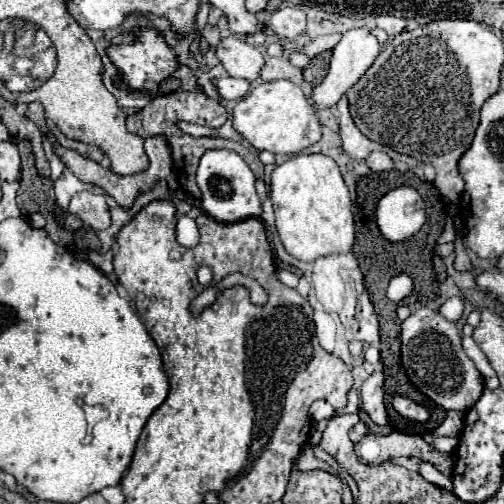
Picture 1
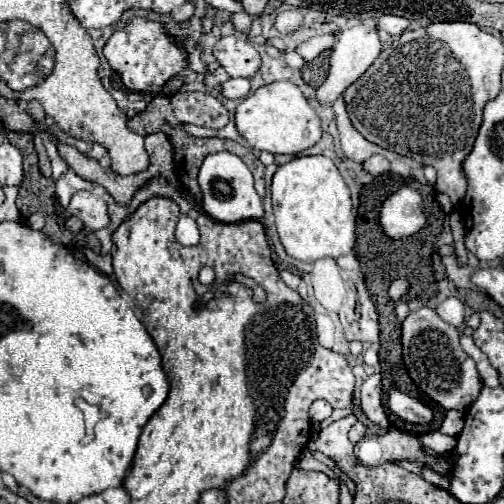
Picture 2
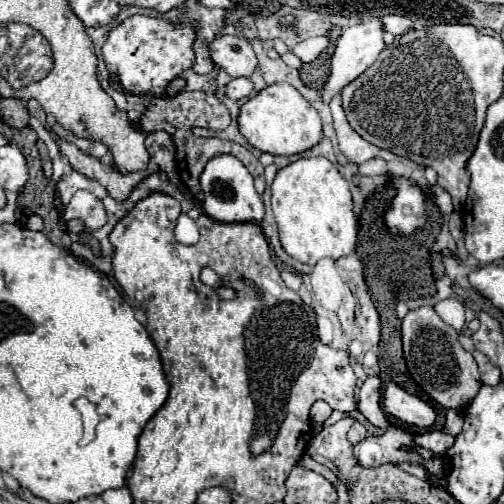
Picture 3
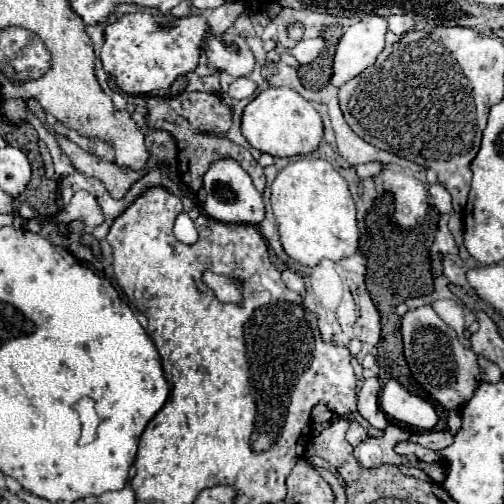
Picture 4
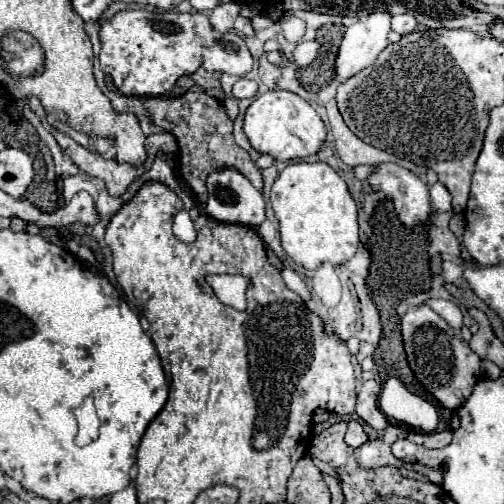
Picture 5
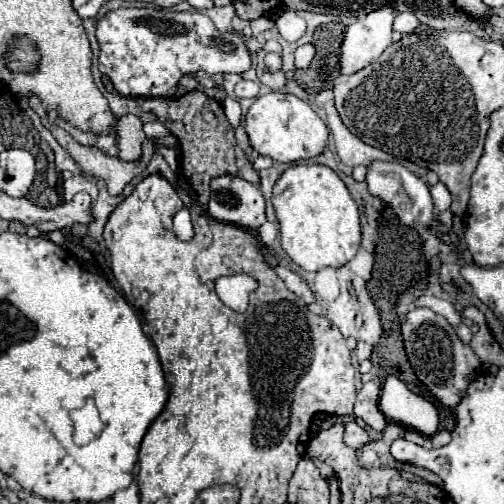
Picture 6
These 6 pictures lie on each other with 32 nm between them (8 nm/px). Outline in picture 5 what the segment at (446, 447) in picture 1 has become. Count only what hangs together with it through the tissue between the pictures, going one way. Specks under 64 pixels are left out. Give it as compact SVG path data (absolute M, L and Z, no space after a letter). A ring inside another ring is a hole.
M410 432L408 440L414 444L420 444L424 448L444 448L446 444L452 442L452 432L432 432L432 434Z

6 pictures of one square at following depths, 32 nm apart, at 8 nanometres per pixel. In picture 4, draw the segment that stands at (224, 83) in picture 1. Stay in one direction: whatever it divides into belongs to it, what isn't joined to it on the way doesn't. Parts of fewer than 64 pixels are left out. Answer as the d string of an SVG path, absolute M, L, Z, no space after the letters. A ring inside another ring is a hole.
M238 78L232 86L230 86L230 98L234 100L242 100L242 98L252 98L256 92L256 84L248 78Z

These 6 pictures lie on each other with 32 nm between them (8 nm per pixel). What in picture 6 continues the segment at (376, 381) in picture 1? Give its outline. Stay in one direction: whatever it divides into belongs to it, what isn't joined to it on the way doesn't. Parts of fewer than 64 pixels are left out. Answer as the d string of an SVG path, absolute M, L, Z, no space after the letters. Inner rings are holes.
M374 382L364 384L358 392L358 398L356 398L356 404L354 404L354 416L364 420L366 426L382 432L386 428L386 418L380 412L380 406L378 406L380 392L378 390L366 390L366 386L370 386L370 384L374 384Z

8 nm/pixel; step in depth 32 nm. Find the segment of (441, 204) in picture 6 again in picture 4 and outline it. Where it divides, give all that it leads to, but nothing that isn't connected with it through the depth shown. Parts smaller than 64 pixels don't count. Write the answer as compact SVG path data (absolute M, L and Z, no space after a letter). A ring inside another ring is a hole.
M434 184L434 186L430 186L428 192L430 192L430 204L432 204L438 212L446 212L446 214L452 212L450 194L448 194L448 190L446 190L442 184Z

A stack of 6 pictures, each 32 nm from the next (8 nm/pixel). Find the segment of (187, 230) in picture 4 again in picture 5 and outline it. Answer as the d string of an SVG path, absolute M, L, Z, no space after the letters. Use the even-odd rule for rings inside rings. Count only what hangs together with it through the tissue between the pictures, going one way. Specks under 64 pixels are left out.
M180 210L174 216L174 234L182 242L194 242L196 240L196 230L194 230L194 224L190 220L188 210Z

